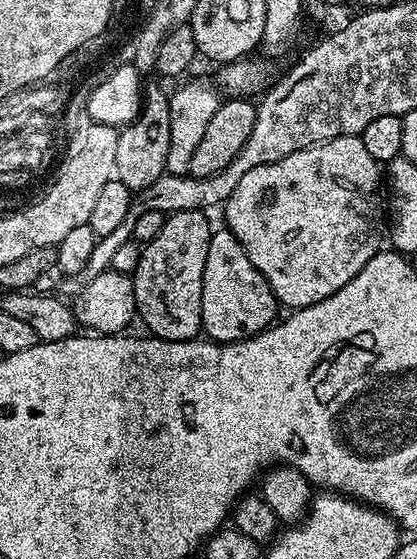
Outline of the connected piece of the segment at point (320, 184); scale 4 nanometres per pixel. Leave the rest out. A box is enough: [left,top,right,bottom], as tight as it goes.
[224,135,388,311]

